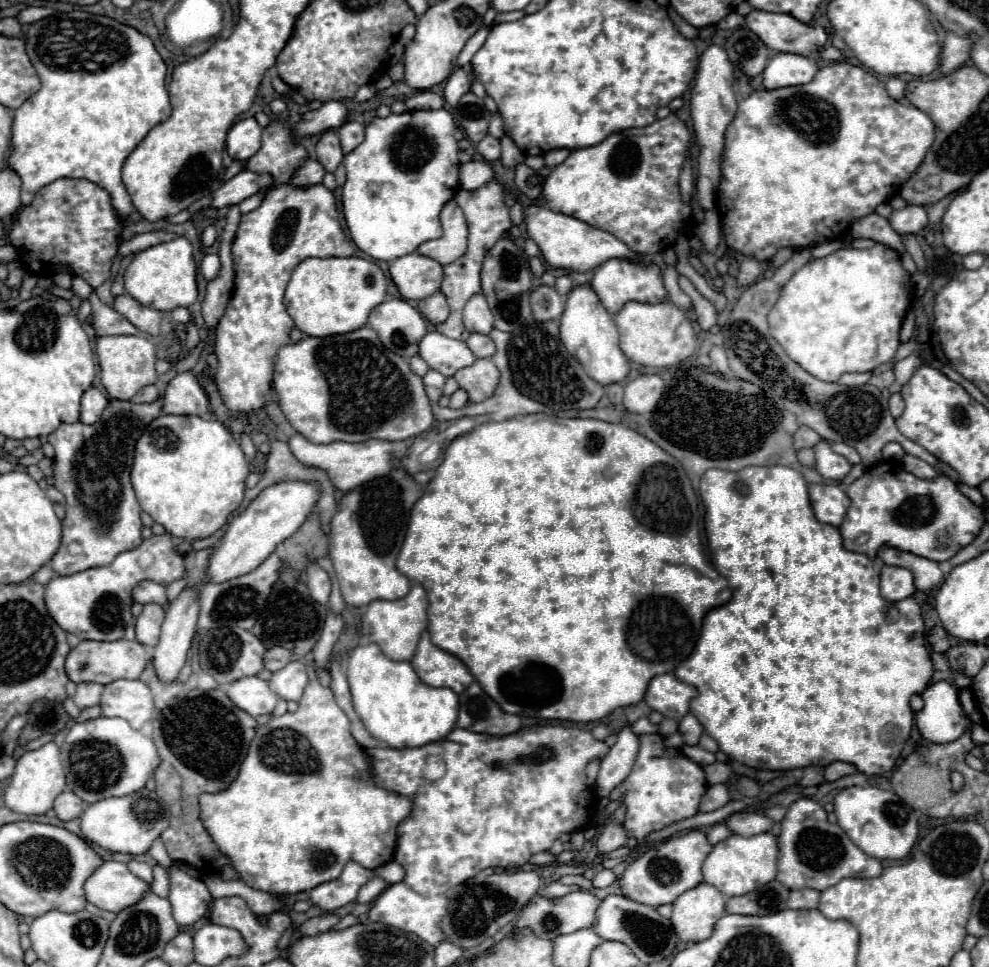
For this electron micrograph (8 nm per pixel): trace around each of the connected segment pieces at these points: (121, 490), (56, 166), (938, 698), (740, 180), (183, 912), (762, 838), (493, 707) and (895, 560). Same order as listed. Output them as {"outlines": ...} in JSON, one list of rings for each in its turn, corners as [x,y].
{"outlines":[[[[163,397],[151,401],[151,403],[133,403],[133,401],[111,401],[107,409],[103,411],[103,417],[95,425],[83,425],[73,423],[61,423],[55,433],[49,435],[49,443],[55,447],[53,457],[53,479],[55,487],[65,495],[67,507],[65,507],[65,519],[63,519],[63,539],[61,547],[51,559],[51,569],[57,575],[73,575],[91,567],[109,565],[119,553],[135,549],[141,545],[141,507],[135,499],[135,491],[131,485],[131,465],[133,465],[133,451],[135,441],[143,435],[143,429],[161,415],[163,409]]],[[[85,11],[57,15],[57,29],[51,27],[51,39],[43,39],[49,37],[49,29],[43,29],[43,25],[31,25],[27,37],[31,37],[27,39],[27,55],[41,79],[41,89],[15,111],[13,119],[11,143],[15,147],[15,153],[11,155],[9,165],[23,181],[21,203],[29,205],[29,199],[41,187],[49,185],[59,177],[83,177],[107,189],[113,207],[121,211],[119,217],[125,219],[131,213],[131,199],[121,181],[121,165],[125,163],[127,155],[143,141],[143,137],[147,137],[147,133],[155,125],[167,121],[167,117],[171,115],[169,93],[165,87],[165,61],[161,59],[153,41],[147,35],[111,17]]],[[[931,683],[921,697],[925,705],[915,715],[915,723],[925,741],[949,743],[965,733],[969,719],[963,713],[957,691],[949,683]]],[[[847,61],[821,67],[817,71],[817,75],[813,77],[813,81],[809,81],[805,85],[783,87],[783,89],[773,89],[773,91],[765,91],[765,89],[755,91],[747,99],[739,101],[737,115],[725,133],[723,179],[719,185],[719,195],[717,195],[717,213],[721,217],[725,241],[733,251],[747,255],[747,257],[753,257],[759,263],[767,263],[783,247],[805,249],[805,247],[815,247],[815,245],[827,243],[831,239],[843,237],[849,233],[849,227],[853,221],[875,213],[875,209],[881,203],[887,203],[897,195],[897,189],[915,173],[915,169],[921,165],[923,157],[927,155],[929,147],[933,145],[933,141],[935,141],[935,125],[923,111],[919,111],[913,105],[905,105],[905,103],[891,99],[887,89],[885,89],[885,83],[881,83],[869,71],[859,69]]],[[[171,867],[169,869],[171,875],[171,893],[169,893],[169,901],[173,905],[173,917],[179,925],[195,925],[197,921],[203,919],[203,915],[209,909],[211,893],[207,889],[207,885],[201,879],[193,879],[189,877],[183,869],[179,867]]],[[[759,833],[753,837],[731,835],[717,843],[703,863],[703,881],[715,885],[723,895],[735,897],[757,889],[775,879],[777,873],[777,837],[771,833]]],[[[473,681],[459,695],[457,727],[487,735],[507,735],[515,733],[521,727],[521,717],[503,713],[499,705],[491,697],[487,697],[481,685]]],[[[881,549],[879,557],[883,559],[885,565],[895,565],[895,567],[905,567],[913,573],[915,577],[915,587],[921,593],[931,593],[943,583],[943,571],[939,569],[939,563],[917,557],[913,553],[903,553],[897,549]]]]}

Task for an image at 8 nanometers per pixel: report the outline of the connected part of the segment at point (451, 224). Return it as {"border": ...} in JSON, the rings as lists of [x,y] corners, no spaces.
{"border":[[[449,201],[443,207],[441,225],[443,225],[443,235],[439,239],[425,241],[423,245],[419,245],[417,253],[435,259],[441,265],[449,265],[467,251],[467,223],[463,211],[457,207],[455,201]]]}

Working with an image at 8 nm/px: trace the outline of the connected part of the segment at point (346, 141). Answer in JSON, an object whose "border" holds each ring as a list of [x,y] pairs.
{"border":[[[347,121],[347,123],[339,129],[343,153],[351,153],[351,149],[355,149],[357,145],[363,143],[363,131],[365,131],[365,127],[363,127],[361,123],[355,123],[355,121]]]}

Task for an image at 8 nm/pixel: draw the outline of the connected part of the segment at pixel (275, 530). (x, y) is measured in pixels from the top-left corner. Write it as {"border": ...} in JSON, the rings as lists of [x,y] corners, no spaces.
{"border":[[[287,481],[277,483],[259,493],[249,507],[235,515],[229,523],[225,535],[221,537],[219,545],[215,547],[215,553],[209,559],[207,577],[211,583],[223,583],[235,577],[241,577],[243,573],[251,573],[251,569],[257,569],[273,551],[275,547],[289,539],[307,519],[307,513],[311,513],[315,501],[319,497],[319,487],[313,483],[301,483],[301,481]]]}

